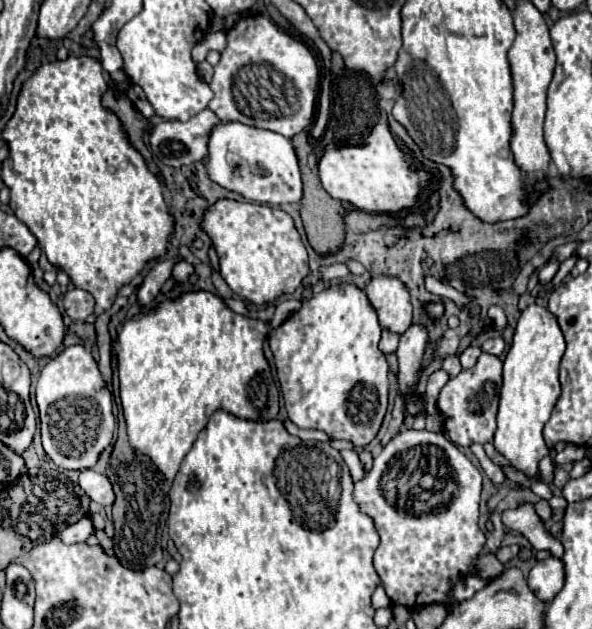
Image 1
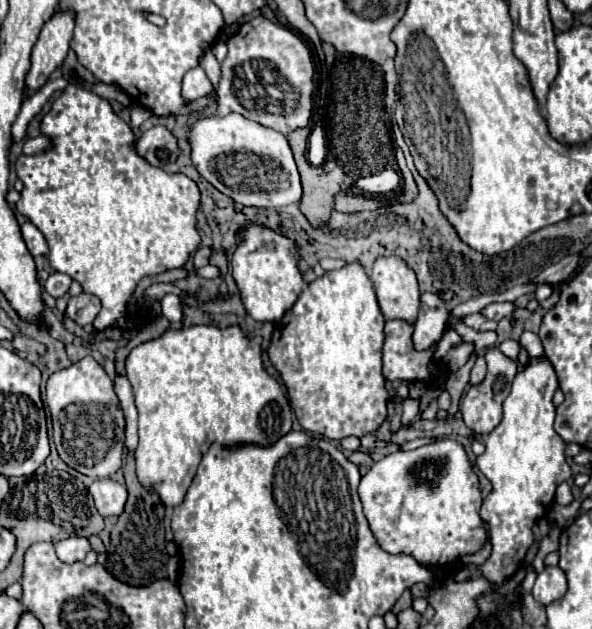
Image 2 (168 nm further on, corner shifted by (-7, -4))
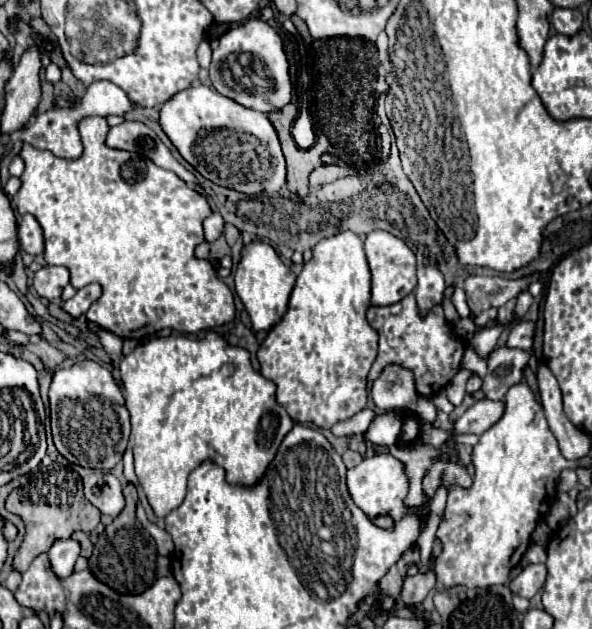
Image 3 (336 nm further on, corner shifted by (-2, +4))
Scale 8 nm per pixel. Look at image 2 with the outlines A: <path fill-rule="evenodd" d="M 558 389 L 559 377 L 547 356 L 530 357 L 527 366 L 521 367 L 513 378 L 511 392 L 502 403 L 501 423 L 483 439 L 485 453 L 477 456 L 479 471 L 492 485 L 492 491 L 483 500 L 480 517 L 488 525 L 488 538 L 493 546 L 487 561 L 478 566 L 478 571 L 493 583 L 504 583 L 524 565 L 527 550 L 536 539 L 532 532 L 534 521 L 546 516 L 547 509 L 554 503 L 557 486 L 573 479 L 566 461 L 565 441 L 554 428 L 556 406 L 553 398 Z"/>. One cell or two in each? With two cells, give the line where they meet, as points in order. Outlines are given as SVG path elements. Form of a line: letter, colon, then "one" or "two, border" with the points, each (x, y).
A: one

